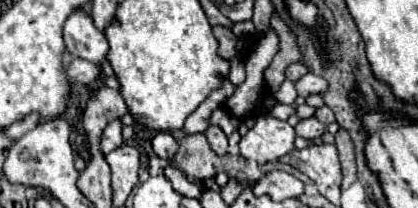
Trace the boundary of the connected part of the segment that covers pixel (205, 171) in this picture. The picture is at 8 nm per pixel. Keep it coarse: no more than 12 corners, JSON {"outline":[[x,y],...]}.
{"outline":[[187,134],[173,158],[197,180],[243,170],[241,156],[219,156],[203,134]]}

